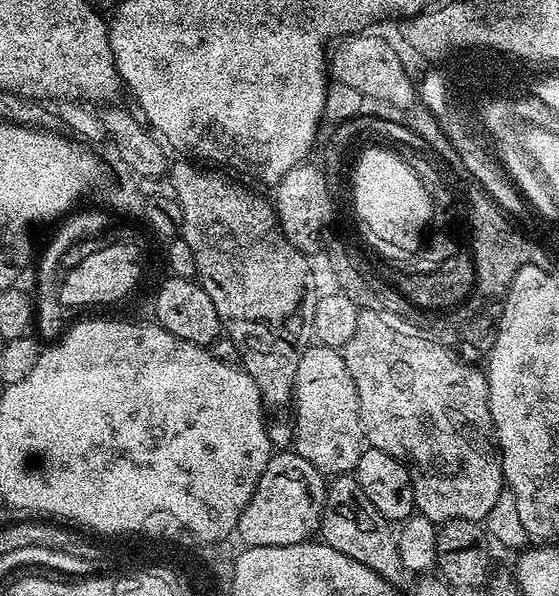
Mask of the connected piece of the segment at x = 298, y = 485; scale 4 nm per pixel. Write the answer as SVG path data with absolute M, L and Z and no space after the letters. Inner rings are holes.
M293 450L275 451L270 457L264 474L260 474L260 482L256 482L256 490L252 494L248 506L244 506L244 510L240 514L236 536L239 536L243 540L241 543L248 548L255 548L256 546L292 546L293 544L307 543L313 537L310 536L313 532L315 535L322 519L322 506L326 501L327 487L328 484L323 473L317 472L312 466L312 462L300 458L298 452Z

